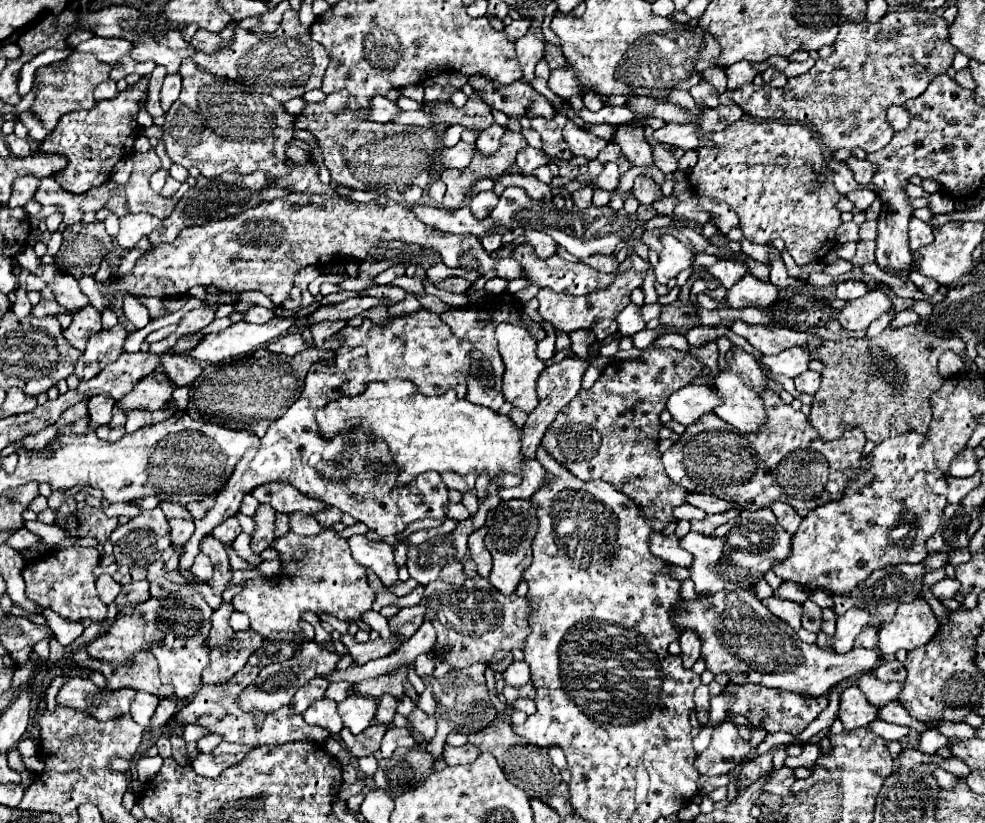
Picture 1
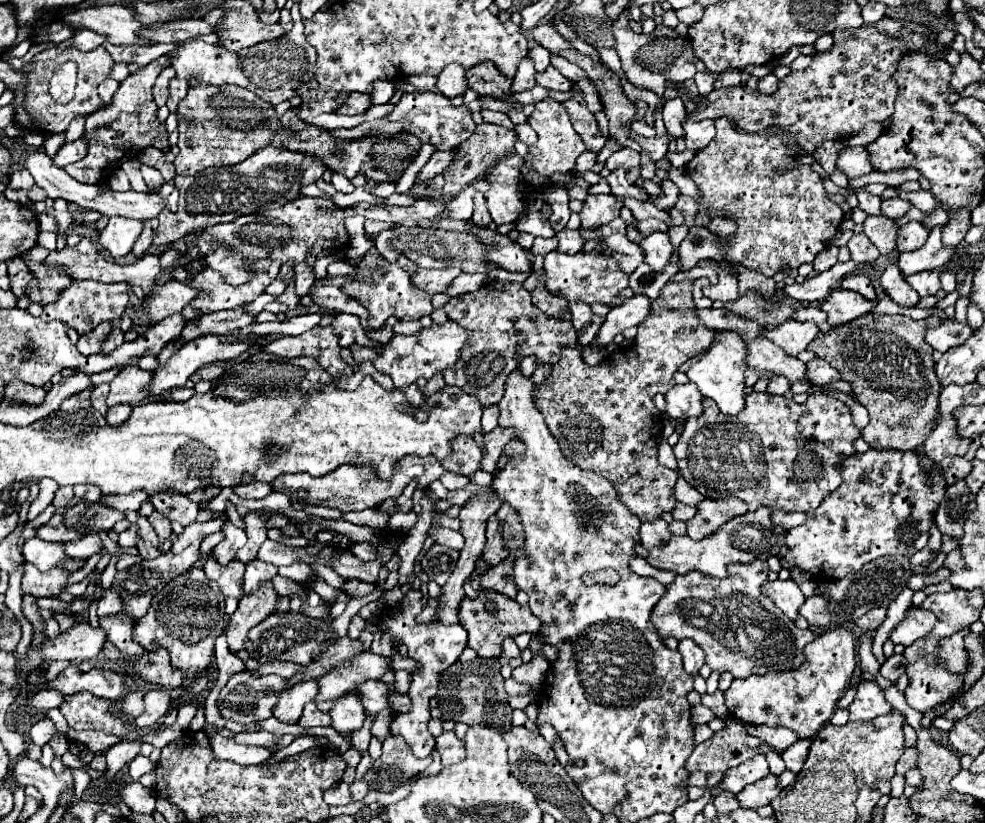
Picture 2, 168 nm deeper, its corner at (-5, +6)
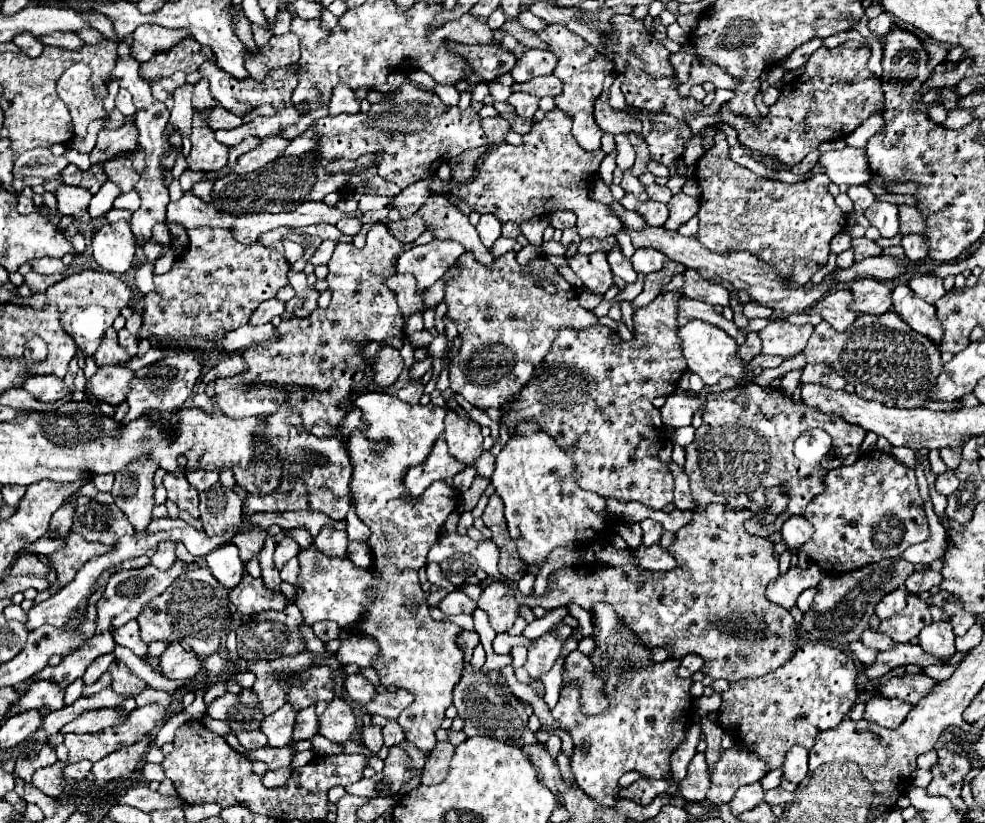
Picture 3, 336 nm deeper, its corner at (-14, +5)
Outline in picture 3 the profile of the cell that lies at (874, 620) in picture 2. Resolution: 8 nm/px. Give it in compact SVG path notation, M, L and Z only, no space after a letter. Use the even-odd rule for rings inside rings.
M904 585L898 591L892 591L890 595L886 595L878 603L878 607L875 608L876 617L878 619L890 619L892 615L900 613L906 607L906 597L908 597L908 591Z

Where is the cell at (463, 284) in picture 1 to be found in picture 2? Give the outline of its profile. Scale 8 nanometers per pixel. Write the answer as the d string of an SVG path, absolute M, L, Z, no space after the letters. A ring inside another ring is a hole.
M405 256L397 258L397 264L411 276L413 286L417 286L419 290L425 290L427 294L437 294L437 292L445 292L447 286L451 284L451 280L461 272L459 268L445 268L445 270L427 270L417 266L415 262L411 262Z

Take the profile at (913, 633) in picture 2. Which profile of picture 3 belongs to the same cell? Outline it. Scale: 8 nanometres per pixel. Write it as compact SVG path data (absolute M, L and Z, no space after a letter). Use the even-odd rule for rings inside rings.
M938 621L938 623L926 625L924 631L918 635L918 639L920 639L920 647L926 653L932 653L940 659L950 659L950 655L954 655L954 651L956 651L952 625L948 621Z

